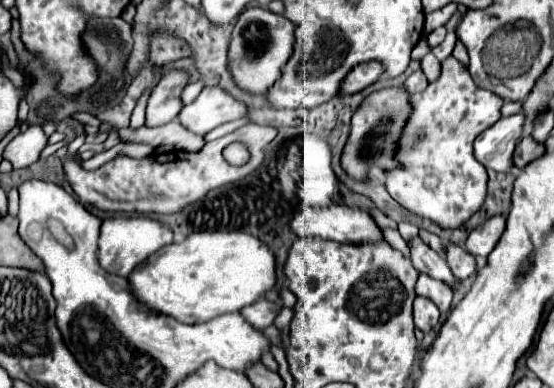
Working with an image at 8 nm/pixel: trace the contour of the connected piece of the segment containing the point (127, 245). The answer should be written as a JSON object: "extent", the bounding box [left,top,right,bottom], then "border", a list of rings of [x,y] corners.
{"extent":[98,216,174,276],"border":[[[136,216],[136,218],[110,218],[102,222],[100,244],[98,244],[98,260],[100,266],[118,276],[130,276],[136,266],[146,262],[154,252],[174,242],[174,234],[170,228],[162,226],[156,220]]]}

